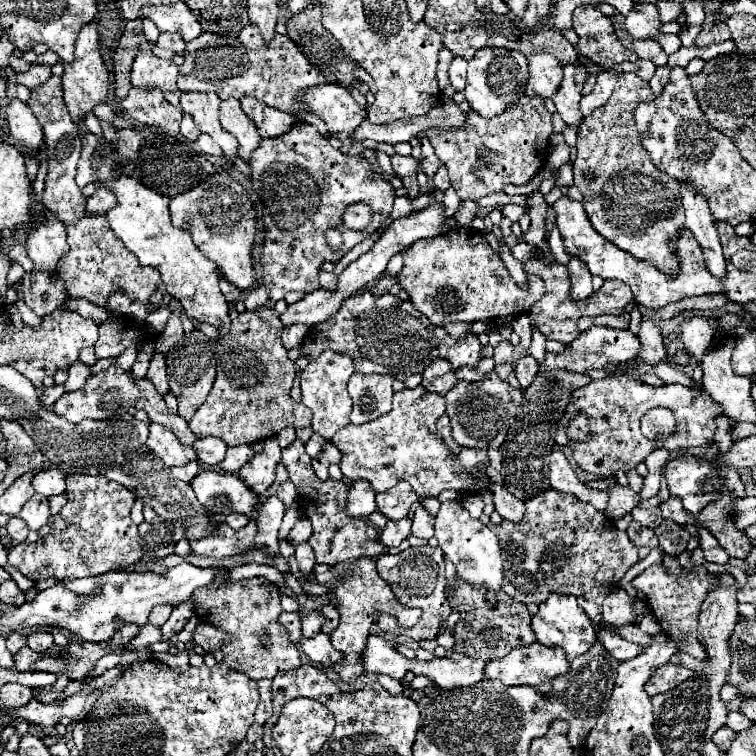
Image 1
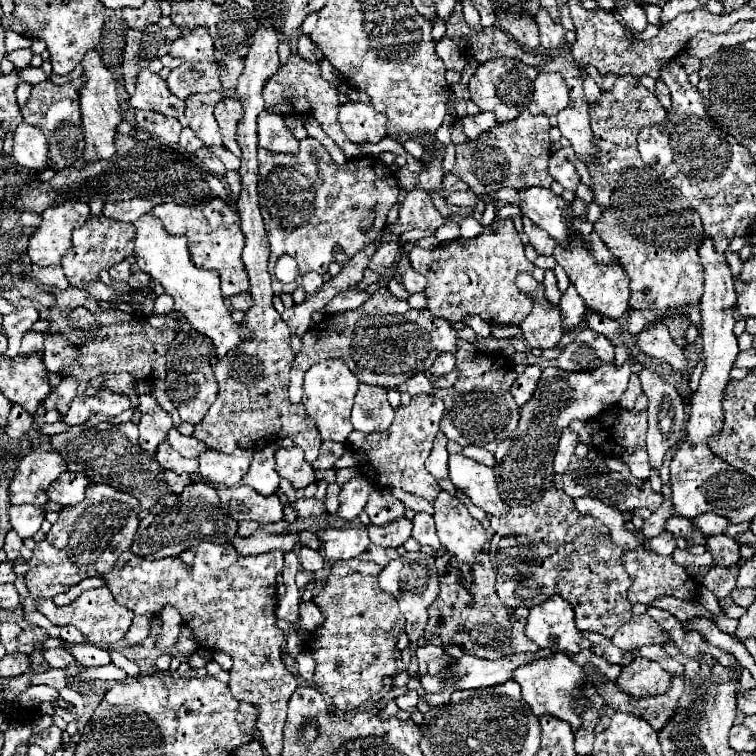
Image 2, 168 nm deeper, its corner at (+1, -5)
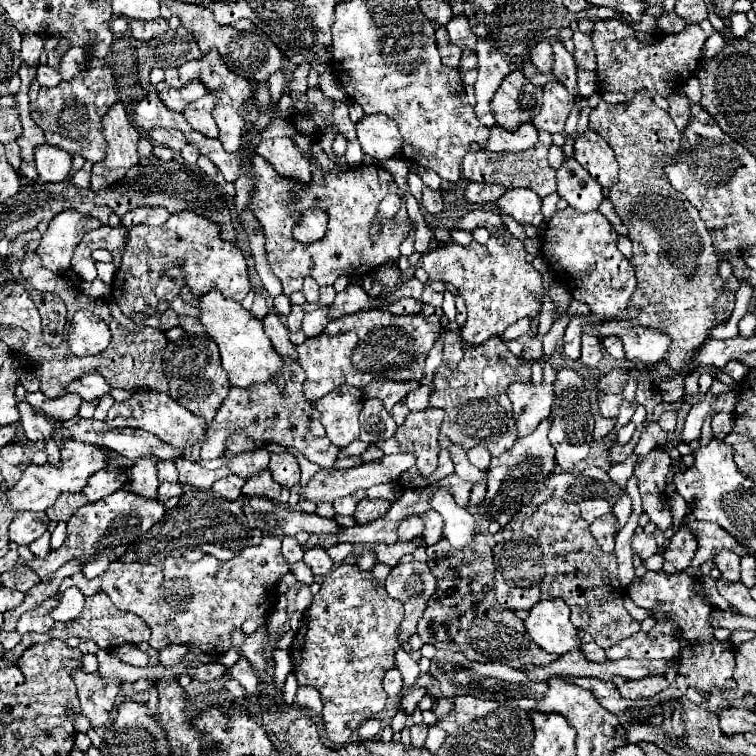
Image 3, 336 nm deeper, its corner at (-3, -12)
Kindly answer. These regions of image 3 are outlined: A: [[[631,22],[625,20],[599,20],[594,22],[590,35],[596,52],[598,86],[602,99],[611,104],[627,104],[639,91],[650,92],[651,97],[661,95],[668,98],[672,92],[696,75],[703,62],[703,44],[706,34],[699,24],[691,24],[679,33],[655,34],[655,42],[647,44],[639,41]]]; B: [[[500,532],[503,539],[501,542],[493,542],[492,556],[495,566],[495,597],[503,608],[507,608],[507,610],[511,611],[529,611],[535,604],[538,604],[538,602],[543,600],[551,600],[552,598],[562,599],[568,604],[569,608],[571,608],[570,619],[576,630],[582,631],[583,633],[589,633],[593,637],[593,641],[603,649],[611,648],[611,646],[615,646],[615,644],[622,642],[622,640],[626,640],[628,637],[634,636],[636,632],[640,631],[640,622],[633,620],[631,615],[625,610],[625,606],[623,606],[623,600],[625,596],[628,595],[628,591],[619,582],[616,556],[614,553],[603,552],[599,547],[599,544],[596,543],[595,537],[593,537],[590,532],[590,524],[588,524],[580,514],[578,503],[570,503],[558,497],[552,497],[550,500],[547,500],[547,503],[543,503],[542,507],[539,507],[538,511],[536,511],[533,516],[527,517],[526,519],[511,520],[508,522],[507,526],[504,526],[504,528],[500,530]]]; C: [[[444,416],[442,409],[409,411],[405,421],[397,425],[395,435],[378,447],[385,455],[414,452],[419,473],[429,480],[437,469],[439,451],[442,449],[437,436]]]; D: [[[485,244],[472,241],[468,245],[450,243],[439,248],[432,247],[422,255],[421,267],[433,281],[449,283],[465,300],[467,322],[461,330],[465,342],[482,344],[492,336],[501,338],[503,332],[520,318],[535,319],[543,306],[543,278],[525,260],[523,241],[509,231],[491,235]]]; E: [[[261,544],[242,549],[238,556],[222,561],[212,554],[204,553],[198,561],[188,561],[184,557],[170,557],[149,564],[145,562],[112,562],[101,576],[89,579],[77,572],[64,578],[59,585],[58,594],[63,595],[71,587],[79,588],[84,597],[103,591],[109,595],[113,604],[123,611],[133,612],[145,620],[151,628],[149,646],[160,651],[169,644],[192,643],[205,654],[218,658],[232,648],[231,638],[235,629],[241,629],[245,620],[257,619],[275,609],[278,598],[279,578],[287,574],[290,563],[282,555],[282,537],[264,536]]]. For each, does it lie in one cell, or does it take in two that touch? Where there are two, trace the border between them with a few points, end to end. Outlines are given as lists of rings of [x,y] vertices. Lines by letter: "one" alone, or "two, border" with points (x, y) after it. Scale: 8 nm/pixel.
A: one
B: one
C: one
D: one
E: one

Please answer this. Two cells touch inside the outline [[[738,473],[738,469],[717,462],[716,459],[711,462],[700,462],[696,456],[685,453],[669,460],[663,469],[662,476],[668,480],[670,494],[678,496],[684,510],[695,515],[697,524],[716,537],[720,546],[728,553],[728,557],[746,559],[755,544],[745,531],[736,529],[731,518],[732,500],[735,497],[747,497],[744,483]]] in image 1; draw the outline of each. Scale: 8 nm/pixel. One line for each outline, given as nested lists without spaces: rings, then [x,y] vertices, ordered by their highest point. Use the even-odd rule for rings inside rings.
[[[682,454],[678,458],[669,460],[663,469],[663,475],[668,480],[668,489],[670,494],[678,496],[686,512],[692,515],[698,515],[705,506],[713,504],[725,493],[733,493],[735,497],[747,497],[744,483],[740,479],[738,469],[729,467],[725,463],[717,462],[713,459],[711,462],[700,462],[692,454]]]
[[[725,493],[713,504],[705,506],[695,518],[700,527],[716,537],[728,557],[746,559],[755,544],[745,531],[736,529],[732,523],[731,502],[734,498],[733,493]]]

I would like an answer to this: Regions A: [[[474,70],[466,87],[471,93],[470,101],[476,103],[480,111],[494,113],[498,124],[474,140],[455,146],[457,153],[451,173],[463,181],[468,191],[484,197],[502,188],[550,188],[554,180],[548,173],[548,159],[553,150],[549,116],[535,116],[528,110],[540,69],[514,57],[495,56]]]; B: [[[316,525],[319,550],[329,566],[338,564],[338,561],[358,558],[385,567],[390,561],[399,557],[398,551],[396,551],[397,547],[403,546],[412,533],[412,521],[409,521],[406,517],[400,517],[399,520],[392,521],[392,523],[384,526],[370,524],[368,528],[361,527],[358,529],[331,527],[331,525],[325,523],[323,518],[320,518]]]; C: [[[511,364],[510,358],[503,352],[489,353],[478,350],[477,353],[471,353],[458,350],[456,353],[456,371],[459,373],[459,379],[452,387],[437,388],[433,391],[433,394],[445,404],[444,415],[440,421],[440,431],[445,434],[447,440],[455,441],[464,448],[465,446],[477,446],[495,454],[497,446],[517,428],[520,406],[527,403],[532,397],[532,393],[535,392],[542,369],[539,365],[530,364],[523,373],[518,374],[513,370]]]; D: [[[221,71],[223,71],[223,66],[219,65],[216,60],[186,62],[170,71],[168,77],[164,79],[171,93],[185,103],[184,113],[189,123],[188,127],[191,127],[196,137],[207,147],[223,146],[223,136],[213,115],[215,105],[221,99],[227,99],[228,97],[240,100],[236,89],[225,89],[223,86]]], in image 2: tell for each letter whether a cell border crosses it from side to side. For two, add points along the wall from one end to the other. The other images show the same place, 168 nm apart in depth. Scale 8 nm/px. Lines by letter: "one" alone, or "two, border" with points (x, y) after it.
A: two, border (527, 110), (525, 109), (510, 120), (498, 124)
B: two, border (368, 528), (367, 536), (375, 544), (392, 547), (395, 550)
C: two, border (518, 374), (510, 386), (510, 392), (519, 406)
D: two, border (222, 98), (216, 91), (212, 91), (191, 95), (183, 101)

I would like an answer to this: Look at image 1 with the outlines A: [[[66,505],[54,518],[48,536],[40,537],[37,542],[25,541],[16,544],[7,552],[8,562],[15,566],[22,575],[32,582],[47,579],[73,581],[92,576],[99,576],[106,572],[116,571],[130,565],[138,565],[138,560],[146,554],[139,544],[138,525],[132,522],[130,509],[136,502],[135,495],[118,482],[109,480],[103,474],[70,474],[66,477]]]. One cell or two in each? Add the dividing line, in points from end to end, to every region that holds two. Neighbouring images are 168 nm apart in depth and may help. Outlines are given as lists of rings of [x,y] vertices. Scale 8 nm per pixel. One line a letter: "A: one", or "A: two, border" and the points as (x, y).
A: one

